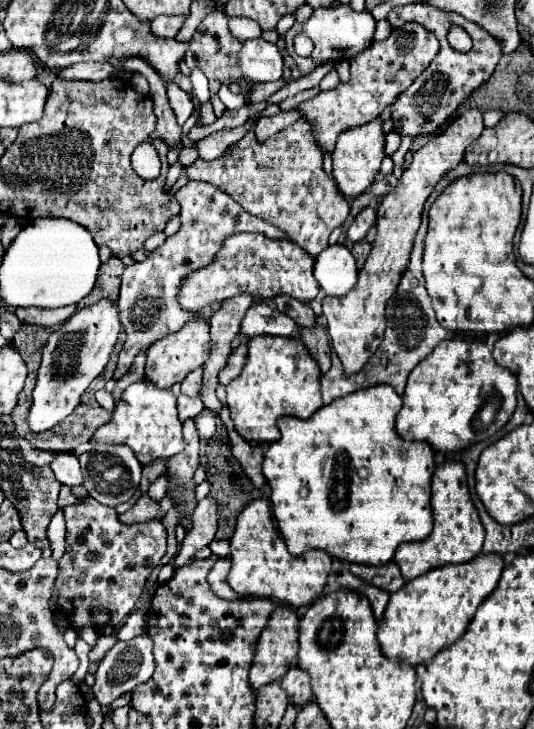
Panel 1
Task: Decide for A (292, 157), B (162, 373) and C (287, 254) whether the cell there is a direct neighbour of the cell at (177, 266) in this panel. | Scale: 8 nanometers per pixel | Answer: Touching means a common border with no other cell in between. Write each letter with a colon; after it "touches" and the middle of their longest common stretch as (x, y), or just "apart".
A: touches (243, 207)
B: touches (172, 332)
C: touches (213, 260)

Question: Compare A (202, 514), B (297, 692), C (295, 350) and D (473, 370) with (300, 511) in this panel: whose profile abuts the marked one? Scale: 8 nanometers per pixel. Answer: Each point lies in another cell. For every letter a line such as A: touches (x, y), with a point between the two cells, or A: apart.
A: apart
B: apart
C: touches (292, 416)
D: touches (406, 439)

